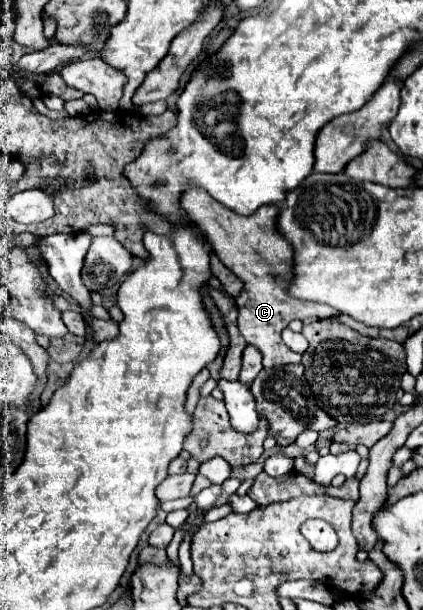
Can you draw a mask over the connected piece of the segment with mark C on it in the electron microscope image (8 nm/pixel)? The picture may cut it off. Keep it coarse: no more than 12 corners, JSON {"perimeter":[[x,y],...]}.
{"perimeter":[[207,192],[181,206],[243,280],[239,330],[263,366],[301,362],[281,340],[335,308],[289,296],[293,246],[279,206],[239,216]]}

